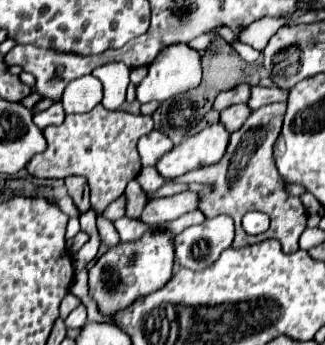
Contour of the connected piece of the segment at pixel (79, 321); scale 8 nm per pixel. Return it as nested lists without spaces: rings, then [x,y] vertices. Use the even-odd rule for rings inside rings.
[[[78,305],[66,319],[66,327],[78,327],[82,329],[86,325],[86,307]]]

